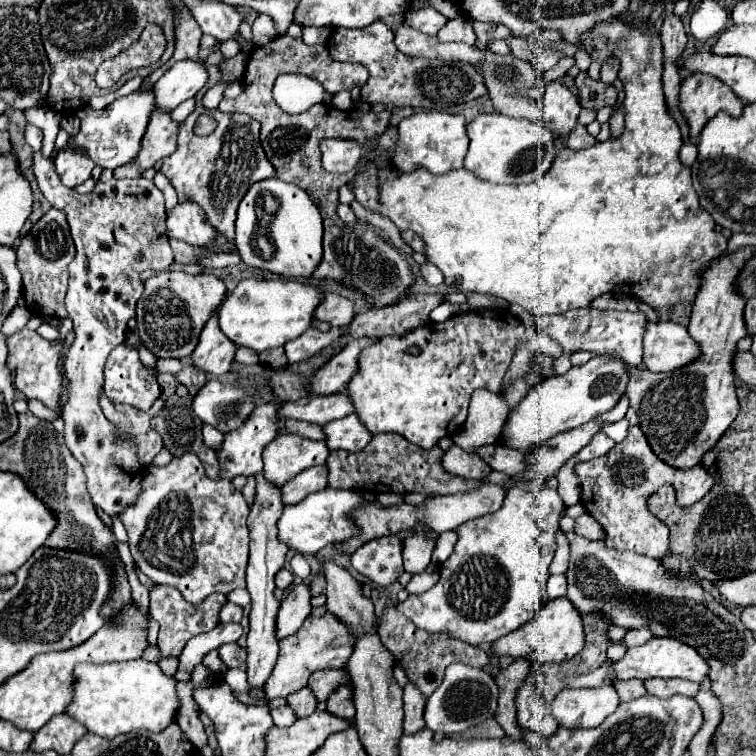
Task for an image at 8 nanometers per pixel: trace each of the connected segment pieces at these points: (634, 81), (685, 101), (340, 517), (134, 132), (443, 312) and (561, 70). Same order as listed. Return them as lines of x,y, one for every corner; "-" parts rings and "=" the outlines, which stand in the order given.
612,18
612,20
604,20
600,22
598,26
594,26
588,34
584,34
584,38
580,38
580,44
578,44
578,50
584,50
588,52
588,56
592,60
596,60
600,66
604,66
610,58
616,58
620,68
618,68
618,80
622,80
624,84
624,114
626,114
626,128
624,128
624,134
620,138
610,138
606,142
596,142
592,148
588,150
580,150
580,152
574,152
570,148
560,148
560,152
556,154
556,160
552,162
552,168
544,174
544,178
540,180
534,180
530,184
522,184
522,186
500,186
500,184
492,184
492,182
484,182
476,176
472,176
472,172
460,168
460,170
452,170
444,176
434,176
432,172
424,170
424,168
418,168
410,174
404,174
400,172
398,168
394,170
394,164
392,160
388,162
388,166
384,170
378,170
374,160
382,154
382,152
388,152
390,158
394,154
394,146
396,146
396,140
398,140
398,132
396,128
388,128
382,136
380,136
380,142
378,142
378,148
374,154
370,154
370,164
364,172
356,174
354,180
350,182
352,184
352,190
356,194
356,200
378,212
378,214
384,214
388,218
392,218
392,222
398,226
398,230
412,230
416,232
424,244
426,244
426,256
432,264
436,264
440,268
440,272
446,276
446,286
456,290
456,292
464,292
464,294
470,294
470,292
484,292
484,294
494,294
494,296
500,296
512,304
518,304
522,308
526,308
530,314
536,314
540,312
542,314
564,314
566,310
572,310
572,308
586,308
590,306
590,302
602,294
608,294
612,290
622,290
626,296
632,296
632,298
640,298
644,300
646,304
650,304
652,308
670,308
678,302
694,302
696,298
696,290
698,290
698,284
700,284
700,278
694,274
702,264
710,262
712,258
720,256
724,250
726,250
726,244
728,240
720,234
720,232
714,232
714,220
712,216
700,208
700,202
698,202
698,194
694,192
692,188
692,176
690,176
690,168
684,166
680,160
678,160
678,152
682,148
682,136
680,136
680,128
676,124
674,118
670,118
670,112
666,108
666,102
664,102
664,94
662,94
662,42
660,42
660,34
658,32
650,32
650,30
640,30
640,28
630,28
628,24
624,24
622,18
=
690,74
682,80
680,108
690,124
690,142
698,142
704,122
716,116
720,110
740,116
744,102
732,94
730,86
708,74
=
324,488
316,494
308,494
308,498
304,498
302,502
284,508
278,520
278,540
286,544
290,550
300,552
302,556
316,554
326,544
344,542
358,532
358,528
352,524
350,518
346,518
346,514
354,508
360,508
362,504
364,504
362,496
358,496
354,490
=
134,92
130,96
118,98
104,110
92,110
90,106
82,108
78,112
80,118
80,132
68,140
68,144
62,150
76,150
86,154
94,164
102,168
118,168
128,162
132,162
140,150
140,140
144,136
148,118
152,114
152,92
=
440,304
438,308
434,308
430,313
430,321
436,323
445,322
448,318
452,318
454,314
466,312
466,310
468,310
466,304
462,304
462,306
458,306
458,308
452,308
450,304
=
565,57
561,59
553,68
542,73
537,79
537,84
540,82
548,83
558,79
559,77
563,77
571,67
571,58

